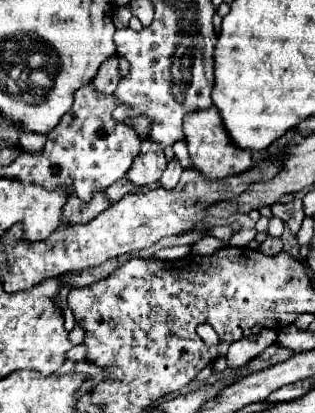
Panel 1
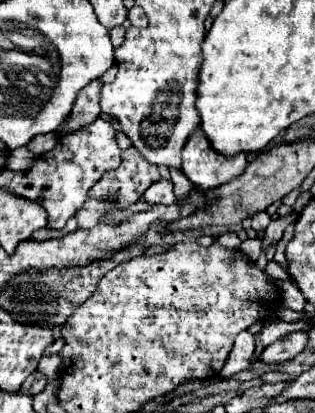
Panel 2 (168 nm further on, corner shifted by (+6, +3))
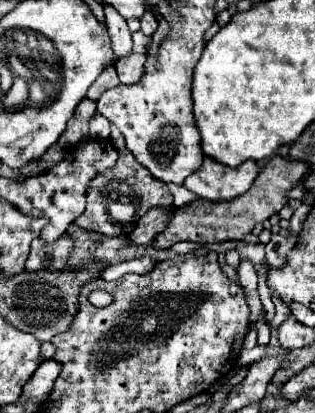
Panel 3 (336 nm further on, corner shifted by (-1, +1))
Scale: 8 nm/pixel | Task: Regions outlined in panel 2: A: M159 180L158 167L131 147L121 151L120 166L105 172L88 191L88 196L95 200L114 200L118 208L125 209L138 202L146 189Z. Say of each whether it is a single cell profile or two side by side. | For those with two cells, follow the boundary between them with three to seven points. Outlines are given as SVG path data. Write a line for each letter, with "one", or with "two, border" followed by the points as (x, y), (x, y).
A: one

